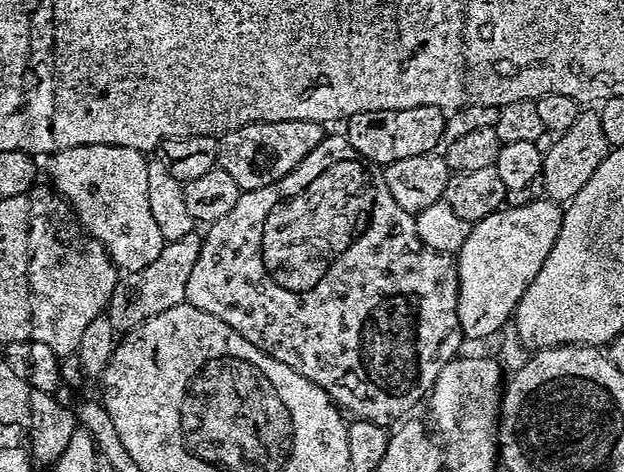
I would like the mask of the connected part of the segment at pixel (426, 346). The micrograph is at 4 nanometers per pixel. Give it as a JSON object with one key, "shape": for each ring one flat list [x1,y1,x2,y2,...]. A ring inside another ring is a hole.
{"shape":[[326,134,319,142,319,150,323,150,323,154,319,154,317,160,319,158,323,158,323,162,333,162,333,158,343,158,343,160,321,170,313,180,309,180,295,194,287,194,279,198,269,208,265,218,261,216,263,212,255,212,257,218,249,220,249,210,245,208,247,202,240,196,235,206,231,206,231,210,223,214,223,218,212,221,206,227,209,229,203,232,199,259,195,261,195,266,191,270,191,278,187,278,185,303,219,318,219,322,227,322,227,326,231,326,231,330,247,338,251,346,263,350,263,354,275,358,275,362,283,362,283,366,291,366,295,374,303,374,303,378,315,382,315,386,322,388,333,399,334,404,340,406,346,413,354,412,352,415,362,420,393,426,404,421,412,413,409,411,420,400,422,403,428,397,433,390,433,384,439,378,439,370,443,370,443,366,447,366,447,362,451,362,462,351,463,337,457,309,459,302,457,262,450,253,431,250,421,241,417,233,416,215,403,210,403,206,399,206,399,202,391,198,391,190,387,190,382,165,370,164,368,160,364,160,343,134,337,136],[261,222,263,222,261,226,263,234,259,240,257,232]]}

